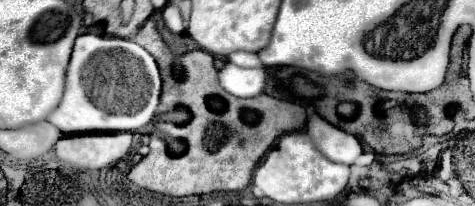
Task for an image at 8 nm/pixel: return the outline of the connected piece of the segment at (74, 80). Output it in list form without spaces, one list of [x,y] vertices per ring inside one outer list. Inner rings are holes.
[[[80,35],[74,43],[72,59],[68,65],[66,73],[66,91],[56,107],[56,111],[48,117],[52,125],[56,125],[60,131],[62,129],[84,129],[84,133],[90,131],[102,131],[102,133],[112,133],[112,131],[138,131],[146,123],[152,121],[156,115],[156,105],[160,97],[160,73],[154,57],[136,45],[130,39],[120,39],[120,37],[106,37],[106,35]]]

